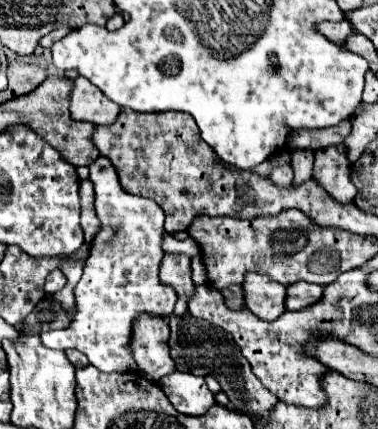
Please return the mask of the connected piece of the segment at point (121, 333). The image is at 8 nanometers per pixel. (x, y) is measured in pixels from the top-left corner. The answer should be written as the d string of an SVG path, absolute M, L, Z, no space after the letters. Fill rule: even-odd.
M98 157L90 165L90 181L94 183L94 209L100 219L100 231L92 241L84 275L74 287L74 323L62 331L40 333L40 339L50 349L82 351L104 373L130 373L138 369L130 349L134 319L142 313L168 317L176 305L176 291L158 279L158 267L164 257L164 211L152 199L126 193L106 157Z

